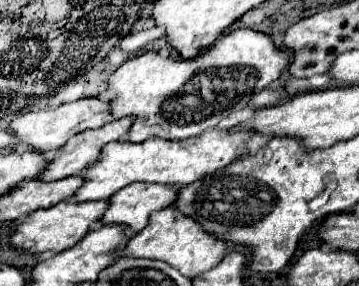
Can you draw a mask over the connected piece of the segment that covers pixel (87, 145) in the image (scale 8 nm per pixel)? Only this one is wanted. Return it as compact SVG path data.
M121 118L97 130L85 130L75 134L63 146L63 154L51 158L45 170L37 178L45 182L53 182L67 176L79 176L89 164L93 164L93 160L97 160L105 144L115 142L129 132L129 124L133 124L133 120Z

